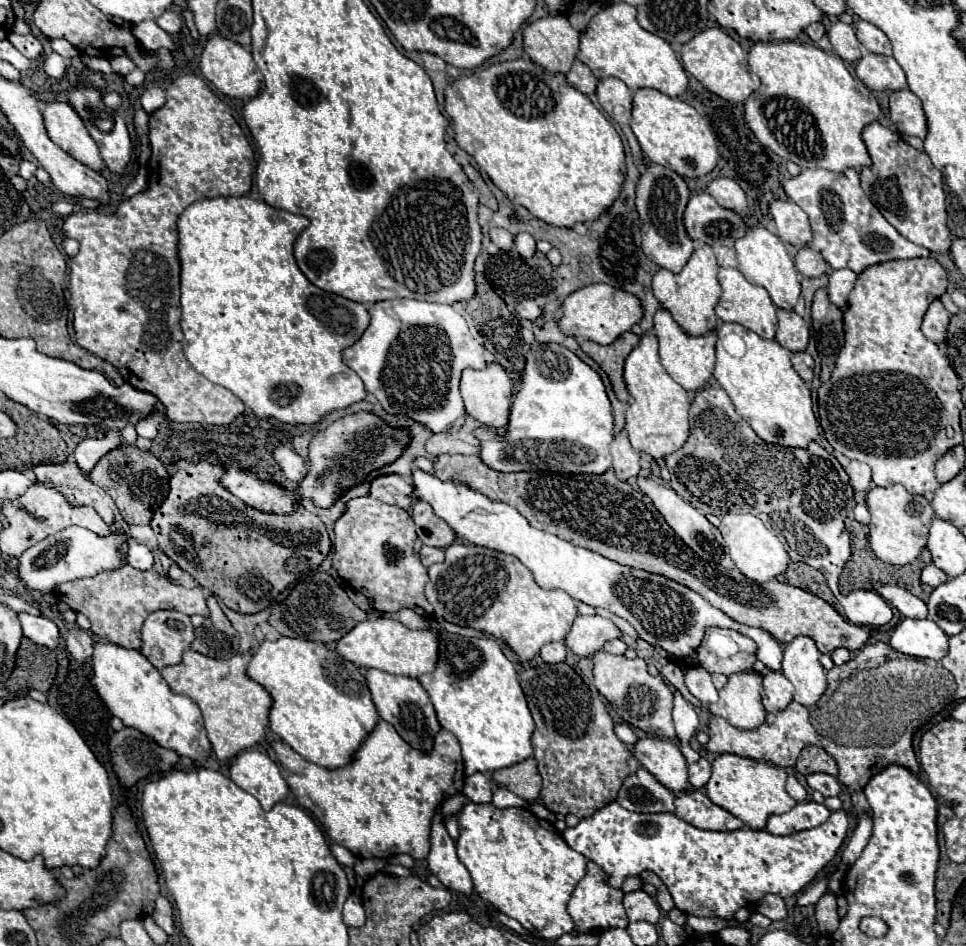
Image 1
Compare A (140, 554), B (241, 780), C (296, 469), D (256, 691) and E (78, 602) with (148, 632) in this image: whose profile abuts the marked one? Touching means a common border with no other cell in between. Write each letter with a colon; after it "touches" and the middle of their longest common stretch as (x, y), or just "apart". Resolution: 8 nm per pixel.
A: apart
B: apart
C: apart
D: touches (178, 662)
E: touches (156, 611)

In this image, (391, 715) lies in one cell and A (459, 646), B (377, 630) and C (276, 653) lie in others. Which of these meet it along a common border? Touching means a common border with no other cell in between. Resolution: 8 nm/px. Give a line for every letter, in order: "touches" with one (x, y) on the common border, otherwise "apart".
A: touches (431, 702)
B: touches (390, 673)
C: touches (371, 695)

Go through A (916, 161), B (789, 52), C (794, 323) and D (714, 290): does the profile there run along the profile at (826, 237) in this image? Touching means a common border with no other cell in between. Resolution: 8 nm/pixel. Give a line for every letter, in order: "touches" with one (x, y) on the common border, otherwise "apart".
A: touches (886, 219)
B: touches (830, 169)
C: apart
D: apart

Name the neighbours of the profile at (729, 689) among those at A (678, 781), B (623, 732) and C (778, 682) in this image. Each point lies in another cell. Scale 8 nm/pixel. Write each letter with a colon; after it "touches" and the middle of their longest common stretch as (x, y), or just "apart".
A: apart
B: apart
C: touches (761, 694)

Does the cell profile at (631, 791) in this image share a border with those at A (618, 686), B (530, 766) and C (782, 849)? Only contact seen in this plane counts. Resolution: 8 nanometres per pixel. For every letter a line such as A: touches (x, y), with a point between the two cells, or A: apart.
A: apart
B: apart
C: touches (641, 812)

